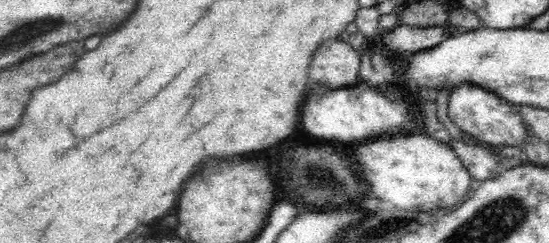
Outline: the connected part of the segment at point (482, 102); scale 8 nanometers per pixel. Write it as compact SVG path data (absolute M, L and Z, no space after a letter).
M464 83L452 89L448 100L448 115L462 132L470 134L484 145L520 146L523 149L528 140L527 125L513 104L476 85Z

